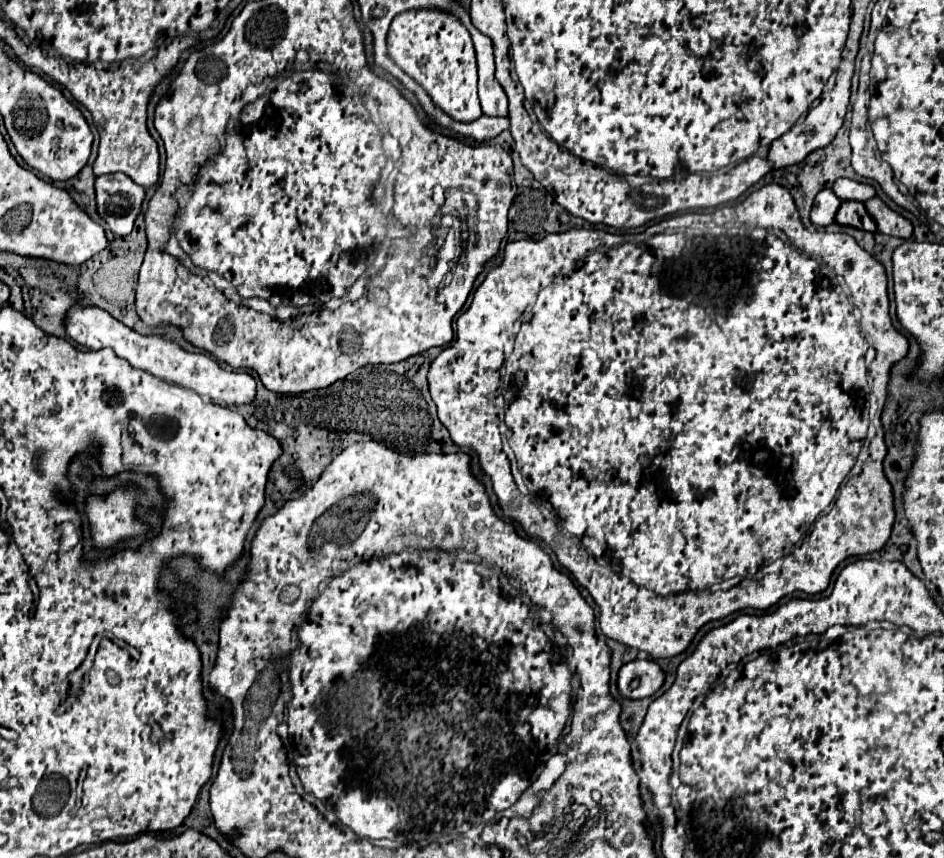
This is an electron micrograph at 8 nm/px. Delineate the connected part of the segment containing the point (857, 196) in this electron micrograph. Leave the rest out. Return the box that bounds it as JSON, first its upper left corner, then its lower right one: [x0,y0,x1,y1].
[832,178,876,202]

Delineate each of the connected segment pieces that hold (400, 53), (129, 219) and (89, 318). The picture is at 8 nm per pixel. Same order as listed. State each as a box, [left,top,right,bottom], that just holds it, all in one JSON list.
[[388,10,482,122],[96,172,146,236],[64,304,256,404]]

